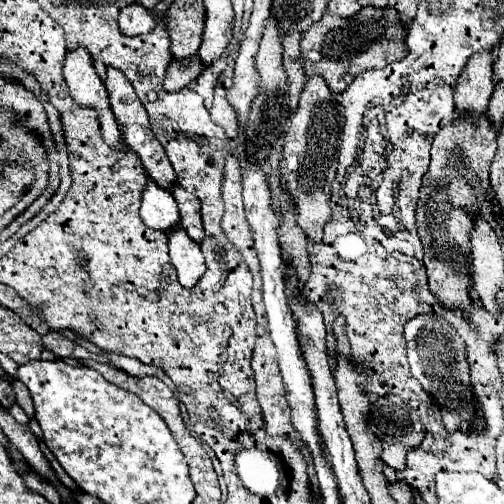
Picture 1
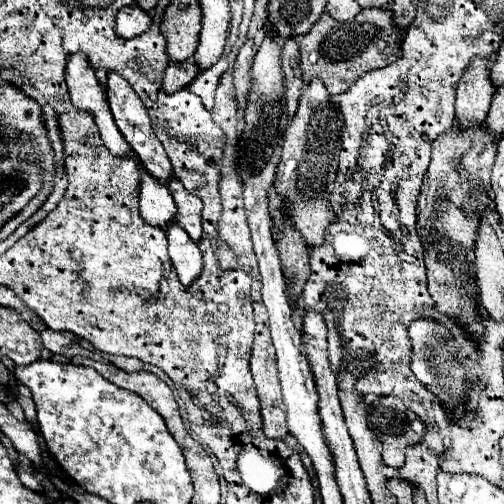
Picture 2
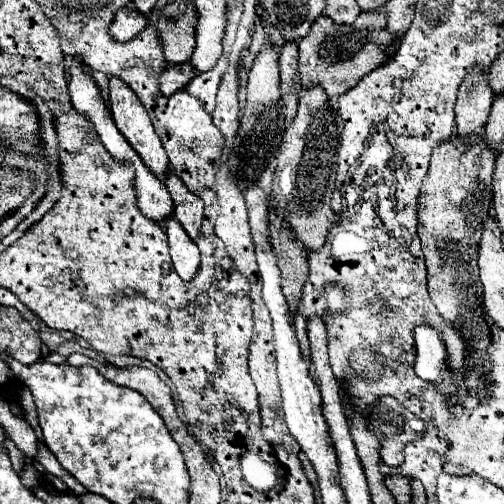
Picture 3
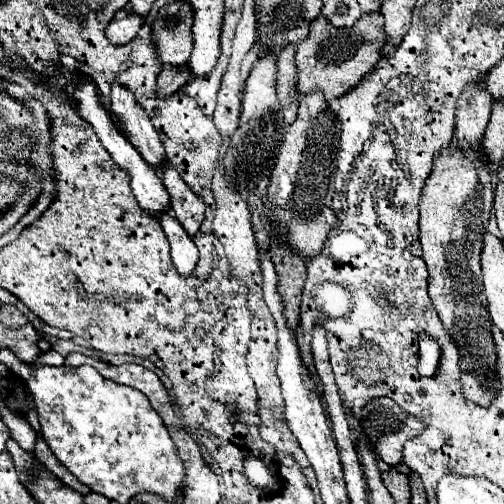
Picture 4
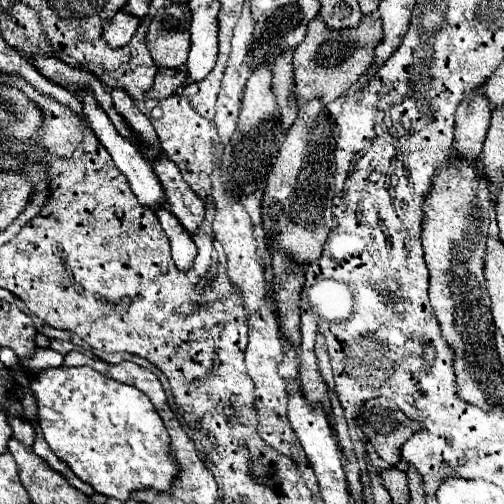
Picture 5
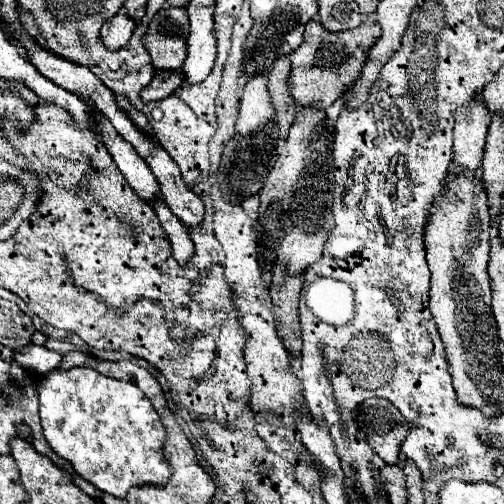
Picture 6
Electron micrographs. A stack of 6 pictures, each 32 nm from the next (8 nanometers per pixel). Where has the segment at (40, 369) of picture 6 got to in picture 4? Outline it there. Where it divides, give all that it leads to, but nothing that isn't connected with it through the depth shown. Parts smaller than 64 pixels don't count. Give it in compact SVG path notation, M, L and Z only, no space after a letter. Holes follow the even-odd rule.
M48 350L44 354L40 354L40 358L34 364L52 364L52 366L62 366L64 364L64 356L60 356L56 350Z

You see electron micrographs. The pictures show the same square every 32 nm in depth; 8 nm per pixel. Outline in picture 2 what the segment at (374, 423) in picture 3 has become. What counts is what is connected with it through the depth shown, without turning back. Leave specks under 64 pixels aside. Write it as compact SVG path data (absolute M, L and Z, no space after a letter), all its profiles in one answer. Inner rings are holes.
M382 396L374 400L368 406L368 426L370 430L380 438L384 450L382 450L382 460L384 464L392 468L402 468L404 466L404 450L412 444L418 444L424 438L426 426L418 420L418 416L404 406L404 402L398 396Z

